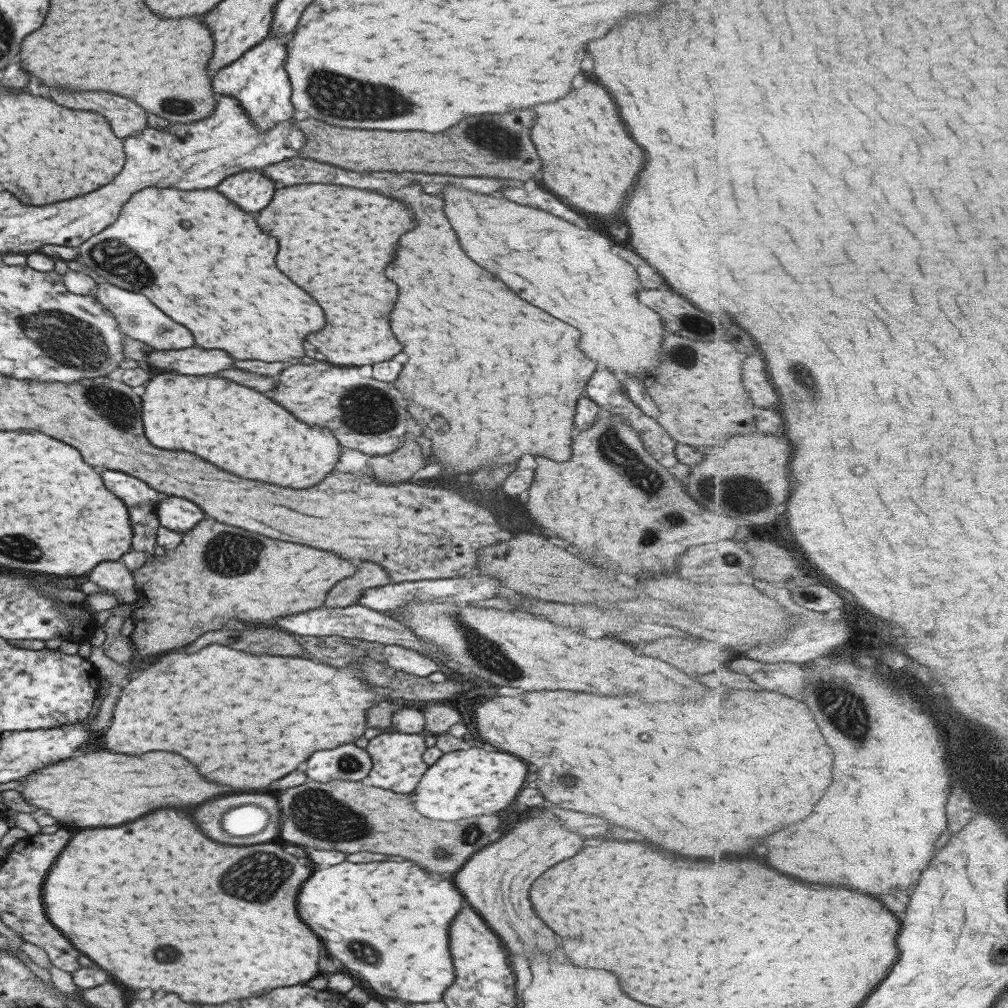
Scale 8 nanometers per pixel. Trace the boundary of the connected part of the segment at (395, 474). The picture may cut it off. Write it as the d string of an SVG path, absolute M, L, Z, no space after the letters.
M412 433L403 435L404 441L393 452L367 457L367 464L373 470L375 480L379 482L399 482L411 480L409 476L425 466L425 458L421 456L419 444L415 444Z

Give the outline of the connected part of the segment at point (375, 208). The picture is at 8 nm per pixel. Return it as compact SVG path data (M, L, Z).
M297 184L297 186L287 186L287 188L281 188L281 190L275 190L273 194L273 200L269 202L269 206L265 206L265 210L261 210L257 214L257 226L261 232L265 234L273 234L273 238L277 240L279 244L279 252L277 252L277 258L275 258L275 266L291 280L295 282L297 286L301 286L307 294L311 294L311 298L321 306L323 314L325 314L325 328L319 330L317 334L309 334L305 340L309 344L315 346L317 352L321 352L325 356L327 363L337 365L340 367L358 367L370 366L375 362L383 362L383 360L389 360L393 358L395 354L401 352L401 344L393 338L391 330L389 330L389 312L395 304L395 298L397 298L397 288L393 282L389 282L383 274L385 266L393 260L393 254L395 254L395 248L397 248L397 240L401 234L413 230L415 222L413 222L413 214L411 210L397 202L397 200L391 200L391 198L385 198L381 194L375 194L375 192L367 192L367 190L357 190L357 188L347 188L347 186L329 186L329 184Z

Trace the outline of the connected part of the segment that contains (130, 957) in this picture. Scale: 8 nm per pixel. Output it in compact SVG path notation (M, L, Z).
M155 810L137 818L135 822L127 822L123 826L113 828L87 828L79 830L61 854L55 858L49 874L42 882L45 912L49 922L77 948L81 954L91 958L99 968L107 970L115 976L123 986L133 990L149 988L153 992L173 992L183 1002L199 1002L199 1004L223 1004L229 1000L249 998L249 994L265 994L277 986L293 986L305 980L311 980L317 974L317 960L319 960L319 938L297 918L295 914L295 896L303 880L309 876L309 868L297 864L297 858L283 852L275 844L255 844L255 846L225 846L205 838L193 822L187 818L179 818L173 810Z

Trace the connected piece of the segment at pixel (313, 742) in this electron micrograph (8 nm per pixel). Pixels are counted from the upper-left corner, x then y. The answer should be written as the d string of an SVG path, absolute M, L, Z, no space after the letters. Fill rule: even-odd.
M209 644L193 654L165 654L165 658L159 658L149 670L141 670L121 688L117 706L111 712L111 726L103 732L103 746L129 756L153 750L177 752L193 762L197 772L205 774L209 782L225 784L231 790L261 790L269 782L293 772L309 754L354 743L362 736L366 711L379 702L380 696L371 692L371 685L361 676L357 663L333 668L305 658L227 650L227 646L219 644Z

